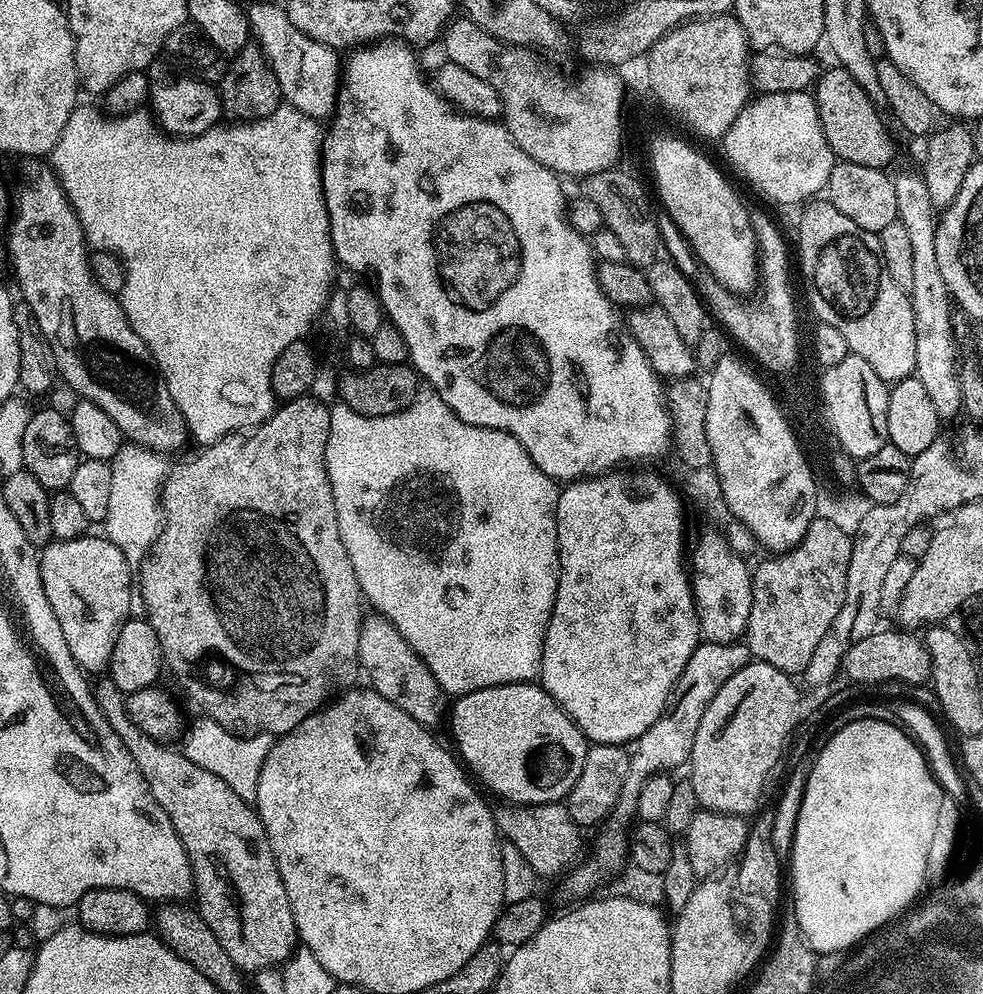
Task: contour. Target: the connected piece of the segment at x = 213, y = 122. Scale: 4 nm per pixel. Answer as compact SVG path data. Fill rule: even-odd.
M157 58L146 69L150 85L150 112L157 125L173 138L197 136L217 127L222 120L219 91L211 83L192 74L171 76L164 72L163 63L163 59Z

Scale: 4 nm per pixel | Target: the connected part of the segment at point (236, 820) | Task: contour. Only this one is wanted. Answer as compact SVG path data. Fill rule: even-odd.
M106 674L99 677L94 684L96 705L106 718L110 730L118 734L122 746L134 758L134 766L146 778L146 786L150 786L150 794L154 794L154 802L166 810L178 838L188 855L192 867L192 886L194 889L194 907L200 917L214 930L214 938L222 942L222 950L230 954L237 968L245 974L260 972L263 968L275 969L296 951L298 937L294 926L294 914L290 910L290 902L286 898L286 886L276 869L276 859L270 850L270 842L266 830L262 826L260 816L249 801L238 798L218 774L210 774L210 770L202 770L202 766L194 766L184 756L183 751L165 746L161 741L151 740L145 732L128 716L125 693L114 686L114 682Z

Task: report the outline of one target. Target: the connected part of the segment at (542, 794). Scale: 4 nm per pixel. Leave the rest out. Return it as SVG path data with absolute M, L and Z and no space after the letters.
M536 682L499 684L457 695L446 724L452 727L455 751L465 769L512 806L563 801L578 782L590 747L578 725Z

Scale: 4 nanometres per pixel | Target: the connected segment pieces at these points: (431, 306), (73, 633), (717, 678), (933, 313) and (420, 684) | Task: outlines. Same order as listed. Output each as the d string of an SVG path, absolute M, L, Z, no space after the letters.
M385 38L349 51L347 53L348 60L346 56L343 61L342 79L339 81L336 94L336 108L330 117L332 125L329 128L327 125L326 131L322 136L322 147L320 149L321 188L324 191L326 214L329 216L332 249L337 261L341 265L349 264L352 268L372 268L373 274L376 275L374 291L383 308L383 315L391 327L400 331L402 338L406 342L408 360L411 367L415 368L417 377L423 383L425 380L428 383L425 385L431 391L436 392L442 398L442 402L446 402L446 406L450 406L450 410L454 410L456 417L470 426L502 430L510 433L514 438L518 438L518 442L522 442L526 454L530 454L534 466L538 466L538 470L542 470L542 474L546 474L551 480L557 482L582 480L607 473L609 470L619 469L623 465L620 464L623 460L656 460L659 456L666 455L668 450L670 452L673 447L672 415L666 403L665 389L663 387L660 389L660 384L662 384L661 377L657 376L655 370L652 369L652 364L648 361L647 354L642 350L642 346L638 346L638 342L632 337L632 333L622 327L622 316L619 316L618 313L620 312L617 306L609 301L603 290L599 288L591 243L568 223L566 199L564 200L564 192L560 189L561 177L546 166L534 162L534 158L530 158L530 154L522 151L512 141L512 136L508 133L503 123L494 120L483 120L477 116L470 116L457 110L446 97L436 91L429 81L428 84L424 81L424 72L420 69L420 64L416 61L416 56L412 52L415 51L405 44L404 41Z
M92 535L52 540L39 549L38 559L42 590L46 590L46 602L50 602L50 610L54 610L58 626L62 626L62 638L66 638L66 646L70 646L74 662L85 673L100 674L108 667L118 630L122 630L124 621L129 619L130 598L134 595L134 569L126 562L126 558L122 558L122 550L118 550L118 546L114 546L114 542L110 542L107 536Z
M744 642L697 644L694 654L690 654L690 662L686 662L686 670L682 670L678 682L672 687L672 694L668 698L668 705L664 707L664 713L656 719L654 726L650 726L650 730L646 730L646 734L642 734L640 739L635 741L636 753L633 751L629 755L626 782L622 782L622 794L614 811L617 817L636 816L638 794L651 776L671 773L671 768L689 763L694 746L694 734L698 734L698 722L702 722L706 706L714 702L714 694L718 694L718 690L726 686L727 680L752 659L752 651Z
M915 169L904 170L900 174L893 175L894 192L897 195L899 223L902 223L909 233L910 246L914 250L914 286L910 290L912 309L914 310L914 362L916 370L914 375L922 387L926 389L926 395L930 402L934 402L934 410L939 414L941 421L948 422L955 412L961 411L960 406L960 373L958 371L958 359L956 360L956 344L952 331L952 317L954 304L948 294L946 278L942 278L942 270L938 270L938 253L934 251L934 238L936 237L936 210L931 204L926 188L925 180L921 173Z
M379 614L365 619L360 626L358 638L358 658L363 675L368 675L371 691L377 692L386 702L394 702L398 710L406 710L414 722L425 726L433 726L445 719L450 700L438 686L434 674L422 662L422 658L398 634L395 626Z

